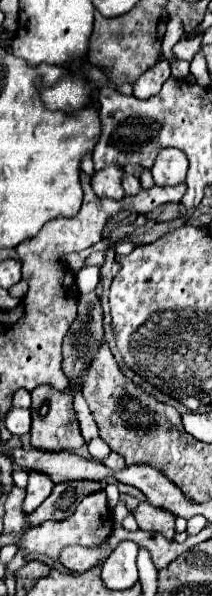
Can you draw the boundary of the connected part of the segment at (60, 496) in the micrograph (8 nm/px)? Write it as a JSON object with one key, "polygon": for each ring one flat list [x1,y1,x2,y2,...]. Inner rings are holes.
{"polygon":[[62,481,60,485,56,485,50,493,48,499,44,499,44,503,32,511,28,515,28,523,30,525,40,525,48,519,64,519,70,517,70,513,74,513,74,509,78,507,78,503,98,491,102,487,102,483,94,483,94,481]]}

